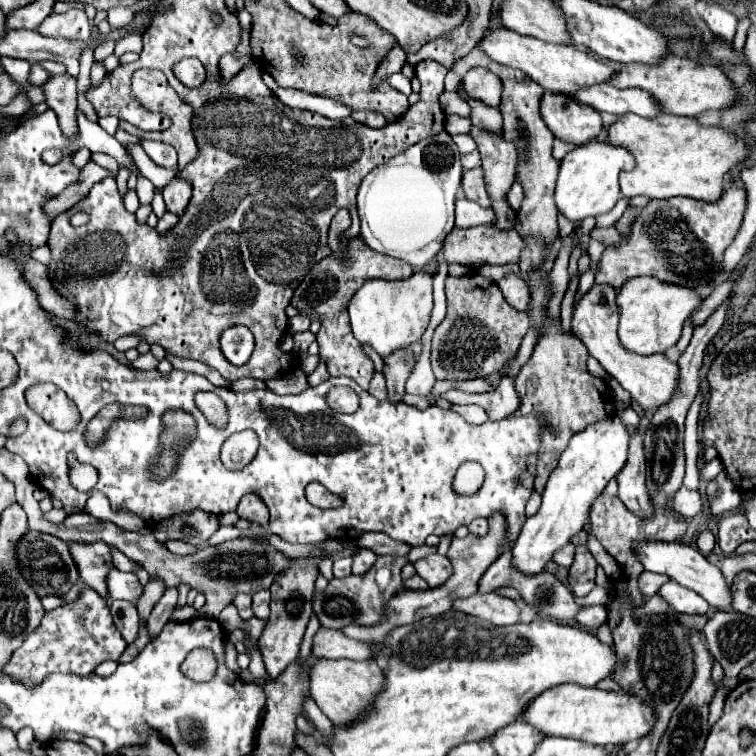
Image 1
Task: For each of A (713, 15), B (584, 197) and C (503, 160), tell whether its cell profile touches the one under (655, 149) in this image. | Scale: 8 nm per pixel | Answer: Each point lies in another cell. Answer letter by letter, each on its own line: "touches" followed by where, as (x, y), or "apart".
A: apart
B: touches (625, 170)
C: apart

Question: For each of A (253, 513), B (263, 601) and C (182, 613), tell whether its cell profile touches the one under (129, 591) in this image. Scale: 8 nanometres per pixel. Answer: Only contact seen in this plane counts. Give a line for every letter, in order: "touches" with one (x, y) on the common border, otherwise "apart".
A: apart
B: apart
C: apart

